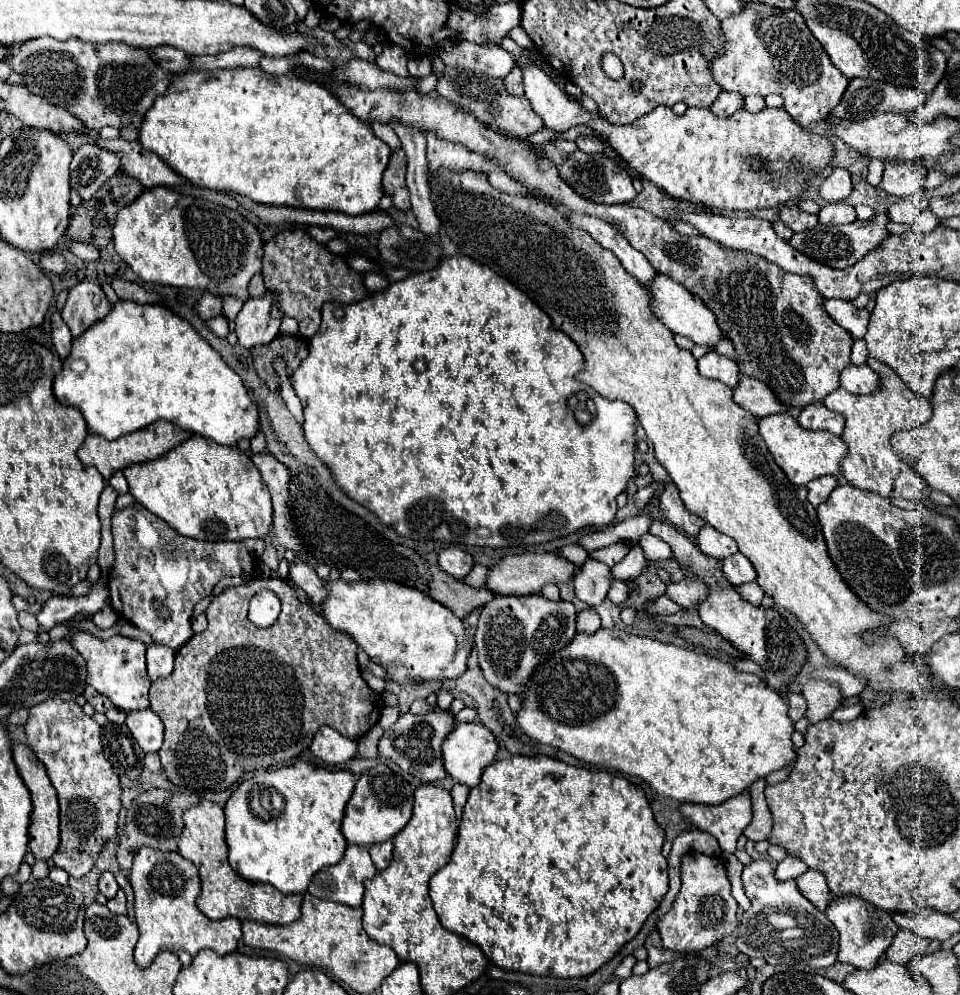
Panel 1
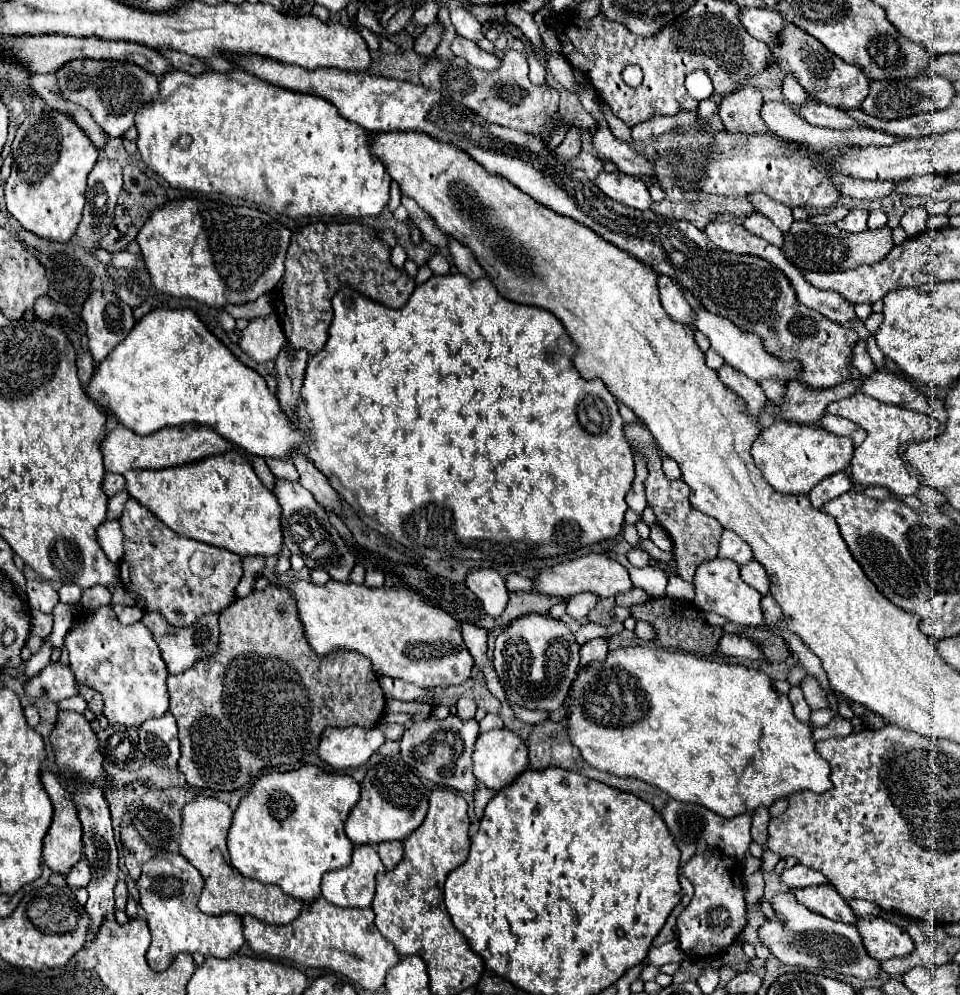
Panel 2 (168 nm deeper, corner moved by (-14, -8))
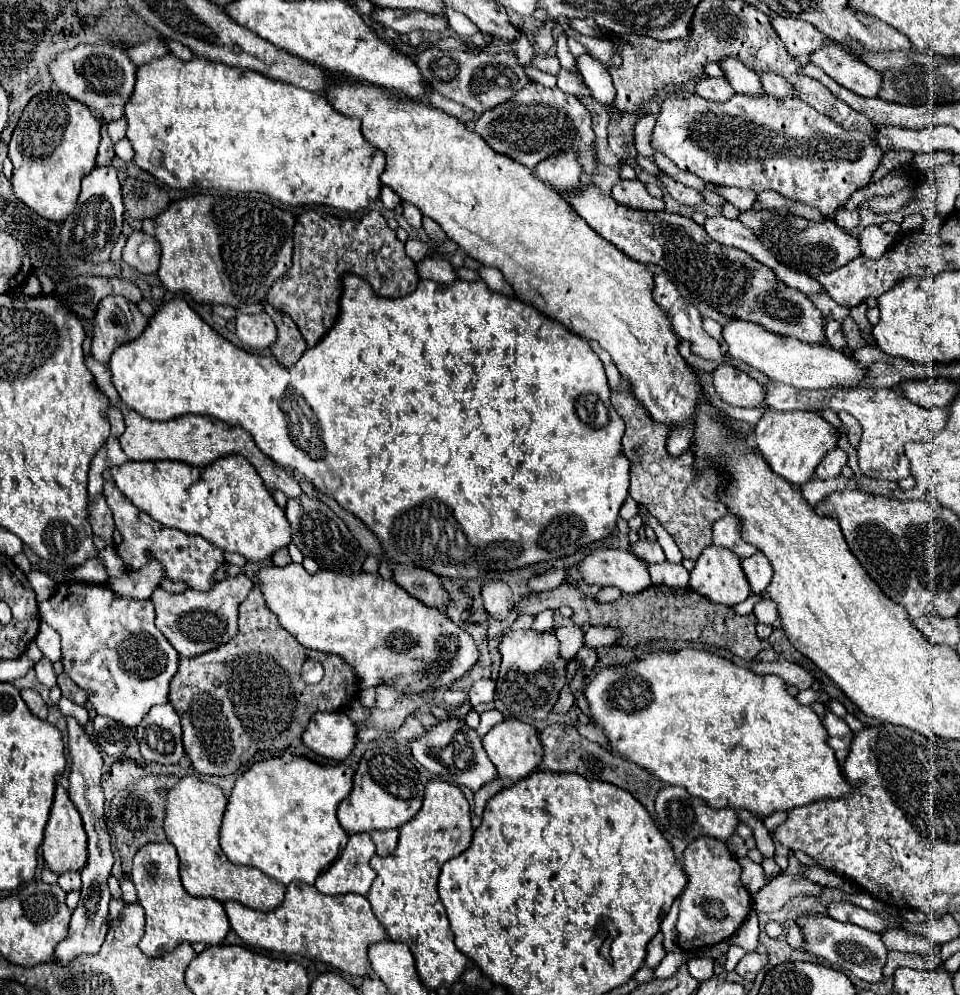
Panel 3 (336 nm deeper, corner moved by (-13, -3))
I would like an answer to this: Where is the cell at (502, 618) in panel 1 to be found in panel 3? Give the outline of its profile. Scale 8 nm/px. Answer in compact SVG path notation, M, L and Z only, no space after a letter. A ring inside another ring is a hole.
M513 631L503 637L499 651L503 655L499 679L497 679L497 699L511 711L521 717L529 719L545 719L547 713L553 709L555 701L559 699L559 691L563 689L565 673L563 665L567 659L559 655L559 641L553 631L533 633L527 631Z

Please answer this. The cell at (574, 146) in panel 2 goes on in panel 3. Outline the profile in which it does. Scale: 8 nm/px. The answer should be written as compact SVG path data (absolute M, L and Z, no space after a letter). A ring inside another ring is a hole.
M563 153L563 157L553 157L547 161L541 161L535 167L535 175L549 183L559 193L571 193L571 189L579 189L579 165L575 165L575 157L571 153Z

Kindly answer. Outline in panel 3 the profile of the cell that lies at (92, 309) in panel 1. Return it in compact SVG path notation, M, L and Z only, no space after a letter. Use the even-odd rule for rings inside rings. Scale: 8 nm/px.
M109 295L99 303L93 317L95 337L93 337L93 357L95 361L107 365L113 351L129 341L135 341L147 327L149 319L131 305L125 297Z

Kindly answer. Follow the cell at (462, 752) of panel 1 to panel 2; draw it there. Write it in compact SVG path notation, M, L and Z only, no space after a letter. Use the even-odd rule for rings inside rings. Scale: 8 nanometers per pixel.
M506 728L490 730L490 732L482 732L478 736L476 746L474 746L474 754L472 754L472 762L474 762L472 772L476 776L476 782L498 792L502 786L508 786L520 772L526 770L528 748L520 736L516 736L514 732L510 732Z

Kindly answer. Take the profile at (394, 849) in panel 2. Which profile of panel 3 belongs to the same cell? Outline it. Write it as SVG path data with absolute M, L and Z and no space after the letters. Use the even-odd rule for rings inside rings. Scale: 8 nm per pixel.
M391 829L391 831L373 831L371 839L377 845L377 855L385 857L385 855L393 853L395 847L397 847L397 837L399 837L397 829Z

